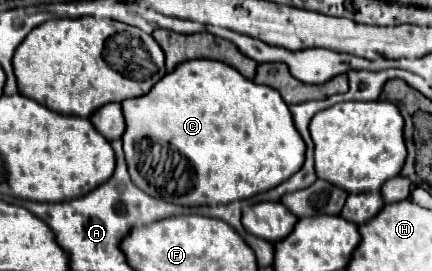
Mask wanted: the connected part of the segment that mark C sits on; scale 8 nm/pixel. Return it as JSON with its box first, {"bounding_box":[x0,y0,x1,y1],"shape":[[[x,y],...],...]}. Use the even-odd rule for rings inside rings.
{"bounding_box":[122,59,304,205],"shape":[[[194,59],[180,63],[148,95],[122,101],[122,113],[126,119],[124,155],[132,181],[144,193],[168,203],[218,205],[248,199],[280,185],[304,163],[304,141],[280,93],[244,79],[234,67],[220,61]]]}

